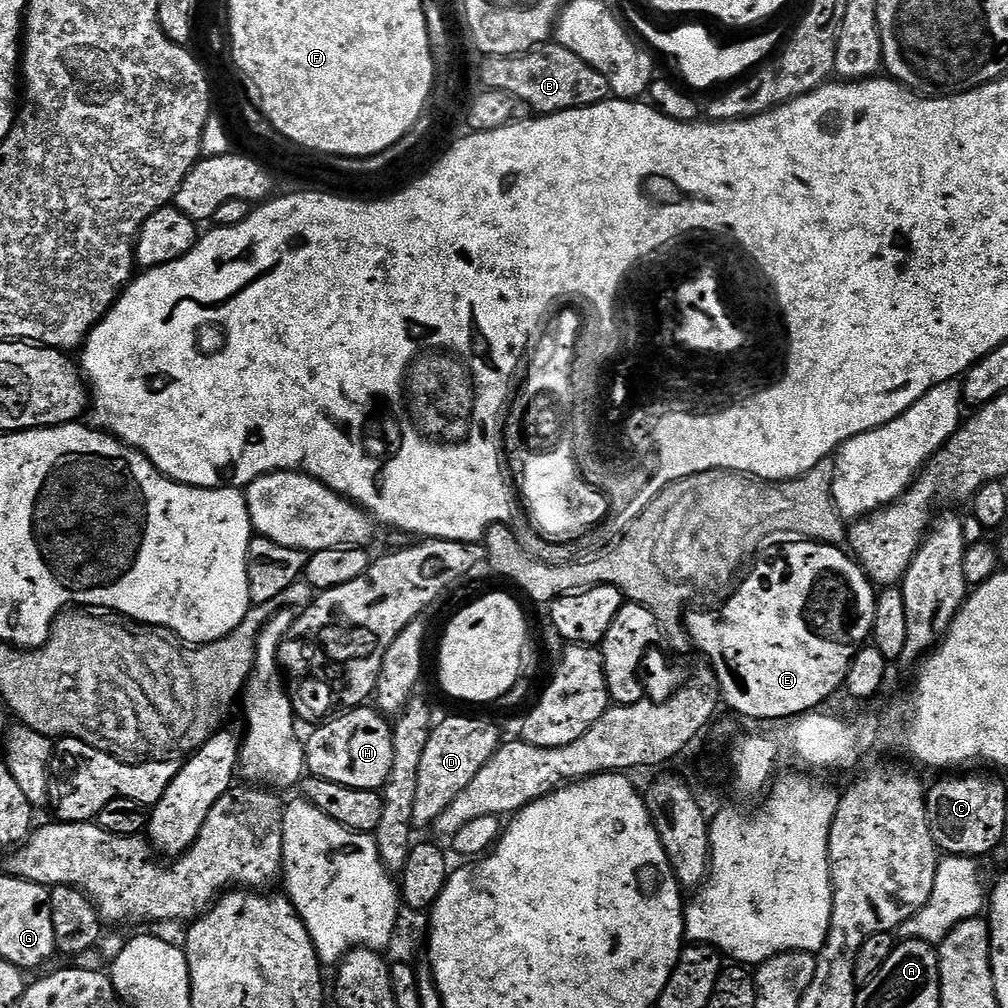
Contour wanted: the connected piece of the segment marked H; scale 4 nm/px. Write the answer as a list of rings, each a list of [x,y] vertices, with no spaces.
[[[357,706],[339,714],[337,720],[329,719],[313,727],[316,729],[312,737],[304,744],[307,771],[318,778],[358,790],[383,789],[386,778],[390,778],[390,766],[394,766],[393,725],[389,721],[387,724],[384,721],[387,719],[372,706]]]

